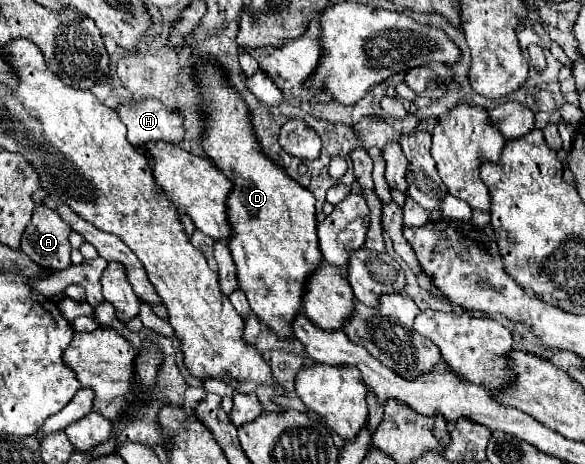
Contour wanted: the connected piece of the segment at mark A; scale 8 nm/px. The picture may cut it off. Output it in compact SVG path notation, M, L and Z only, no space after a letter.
M39 204L25 228L21 250L41 266L65 270L71 266L71 228L59 218L55 210Z

